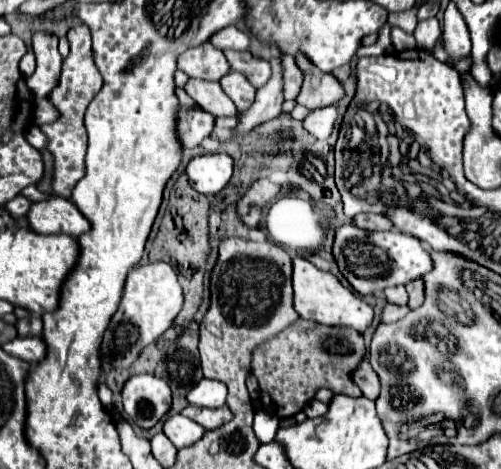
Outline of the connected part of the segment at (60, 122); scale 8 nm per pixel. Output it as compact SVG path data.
M76 25L68 31L68 41L70 41L70 53L68 57L62 59L62 71L58 85L48 93L50 103L58 109L60 117L54 123L40 125L40 131L48 137L46 149L54 157L54 175L52 175L52 193L64 199L70 199L74 185L84 177L84 155L88 147L86 139L86 127L84 127L84 113L92 97L102 89L102 75L92 63L90 47L92 47L92 37L90 29L86 25Z

